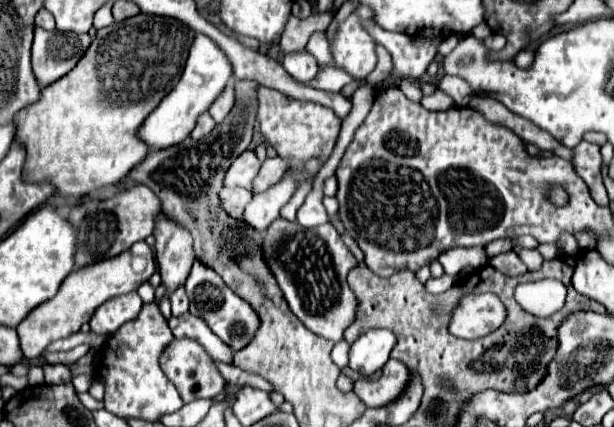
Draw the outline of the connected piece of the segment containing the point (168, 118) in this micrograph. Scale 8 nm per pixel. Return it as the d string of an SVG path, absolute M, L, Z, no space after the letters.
M197 34L189 48L189 58L185 62L179 84L145 118L145 122L137 130L137 136L145 140L145 144L151 150L163 150L163 148L183 142L195 128L195 120L199 118L199 114L207 112L207 108L213 104L215 96L219 96L219 92L225 88L231 76L233 76L233 70L231 70L227 56L215 46L211 38L207 38L205 34Z

